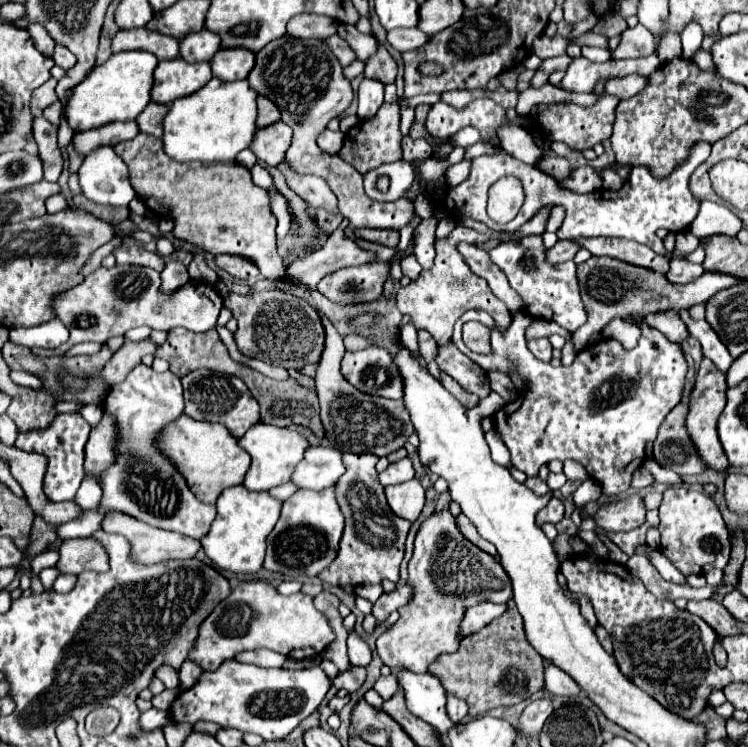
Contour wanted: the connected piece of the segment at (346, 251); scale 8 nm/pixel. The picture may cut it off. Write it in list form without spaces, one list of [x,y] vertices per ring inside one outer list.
[[[344,218],[340,226],[330,234],[328,244],[314,252],[308,258],[296,260],[290,268],[286,278],[292,278],[296,284],[304,284],[308,288],[316,288],[318,282],[326,276],[332,274],[344,266],[360,266],[370,262],[370,254],[358,248],[352,240],[344,238],[342,230],[348,227],[348,219]]]

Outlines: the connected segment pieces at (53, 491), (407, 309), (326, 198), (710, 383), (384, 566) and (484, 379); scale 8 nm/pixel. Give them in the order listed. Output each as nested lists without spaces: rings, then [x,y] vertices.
[[[66,412],[54,416],[52,424],[46,428],[34,428],[26,432],[18,432],[16,446],[26,452],[40,452],[48,456],[48,470],[44,476],[44,494],[54,502],[74,500],[76,490],[84,478],[82,462],[84,462],[84,446],[90,434],[90,424],[78,412]]]
[[[456,226],[446,240],[436,240],[434,266],[430,270],[422,270],[416,280],[411,281],[406,288],[400,288],[396,294],[396,308],[402,314],[410,316],[416,330],[424,328],[432,332],[432,336],[440,346],[446,346],[448,342],[452,342],[452,328],[456,320],[470,308],[478,308],[492,314],[500,328],[506,328],[512,320],[512,314],[508,312],[506,304],[492,294],[488,282],[476,276],[464,262],[461,254],[457,252],[458,242],[462,240],[460,234],[470,234],[470,228]]]
[[[286,158],[278,164],[278,170],[284,174],[288,186],[296,194],[300,194],[312,208],[322,206],[326,212],[338,212],[336,196],[332,194],[332,190],[328,188],[328,184],[320,176],[310,176],[310,174],[294,172]]]
[[[704,358],[700,364],[700,370],[696,374],[696,384],[690,392],[690,410],[686,416],[686,430],[698,452],[698,458],[706,464],[708,470],[714,470],[714,472],[726,472],[726,468],[730,466],[724,456],[724,450],[720,448],[720,440],[716,434],[716,420],[718,420],[720,412],[724,410],[724,404],[726,404],[724,372],[720,372],[708,358]]]
[[[344,454],[342,456],[346,472],[334,486],[338,506],[344,514],[344,534],[340,540],[340,552],[328,570],[320,572],[320,580],[328,584],[380,584],[382,580],[398,582],[400,562],[404,558],[404,540],[410,524],[404,524],[396,516],[384,496],[384,488],[376,480],[376,462],[372,454]]]
[[[448,344],[448,348],[440,348],[436,364],[440,370],[448,376],[452,376],[464,390],[484,398],[490,392],[490,380],[484,370],[476,362],[472,362],[468,356],[464,356],[454,344]]]

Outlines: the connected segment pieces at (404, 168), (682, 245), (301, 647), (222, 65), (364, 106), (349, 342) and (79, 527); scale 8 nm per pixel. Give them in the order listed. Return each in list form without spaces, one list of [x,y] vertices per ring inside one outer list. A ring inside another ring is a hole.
[[[403,159],[392,162],[392,164],[382,164],[380,168],[374,168],[374,170],[364,174],[366,194],[372,200],[378,200],[378,202],[394,202],[394,200],[400,200],[400,198],[408,198],[410,186],[414,182],[416,182],[416,174],[414,174],[413,167]],[[382,174],[390,176],[390,190],[386,194],[382,194],[374,188],[378,176],[382,176]]]
[[[688,230],[678,232],[678,234],[676,234],[676,248],[674,248],[672,256],[674,256],[674,258],[684,258],[686,254],[694,252],[698,244],[700,244],[700,240],[698,240],[696,236],[692,236]]]
[[[242,582],[200,624],[196,646],[188,652],[188,660],[204,670],[216,670],[224,660],[248,648],[270,648],[288,658],[302,660],[320,654],[332,640],[334,632],[326,616],[314,608],[310,596],[300,592],[282,596],[266,582]]]
[[[244,48],[218,50],[210,60],[212,74],[224,82],[244,80],[252,70],[252,66],[254,66],[254,52],[248,52]]]
[[[364,80],[360,88],[360,98],[358,98],[358,118],[368,120],[372,118],[384,98],[384,84],[376,80]]]
[[[350,334],[344,338],[344,346],[346,346],[346,350],[360,350],[360,348],[370,346],[370,342],[358,334]]]
[[[138,364],[126,376],[124,382],[114,384],[108,390],[108,396],[104,400],[104,410],[114,414],[118,422],[120,444],[118,444],[118,460],[102,476],[104,492],[102,492],[100,508],[98,512],[84,510],[84,516],[80,516],[80,520],[58,526],[56,536],[60,540],[86,538],[92,532],[100,530],[106,510],[118,510],[118,512],[128,512],[130,516],[144,520],[150,526],[180,532],[200,540],[208,532],[216,516],[216,506],[200,502],[184,484],[184,478],[176,472],[176,468],[172,468],[172,464],[168,464],[168,460],[164,460],[154,448],[154,438],[160,432],[160,428],[176,420],[176,416],[184,412],[180,378],[170,370],[156,372],[152,366]]]

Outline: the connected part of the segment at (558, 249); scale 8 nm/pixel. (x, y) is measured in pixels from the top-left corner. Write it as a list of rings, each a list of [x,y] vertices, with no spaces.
[[[558,240],[552,248],[548,248],[544,254],[546,254],[546,262],[548,264],[560,264],[560,262],[566,262],[566,260],[572,260],[574,254],[580,250],[578,244],[574,242],[564,242],[564,240]]]

